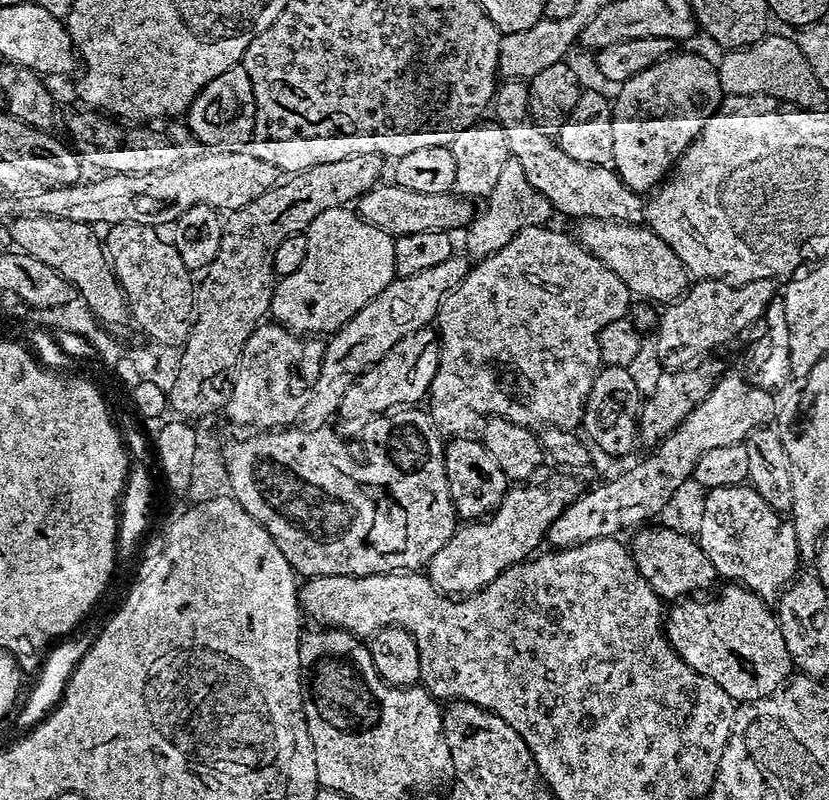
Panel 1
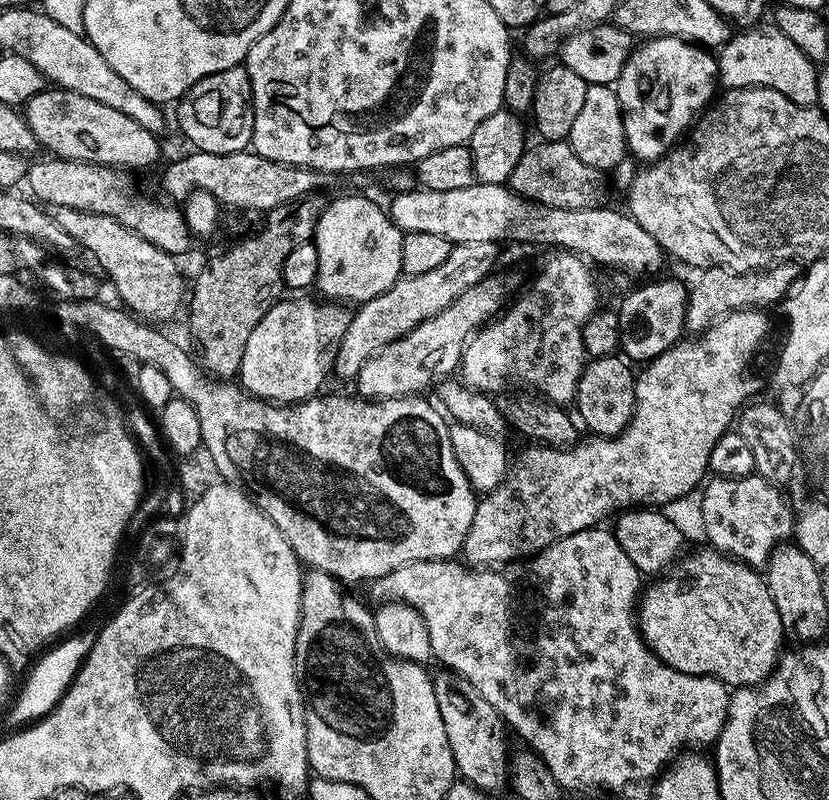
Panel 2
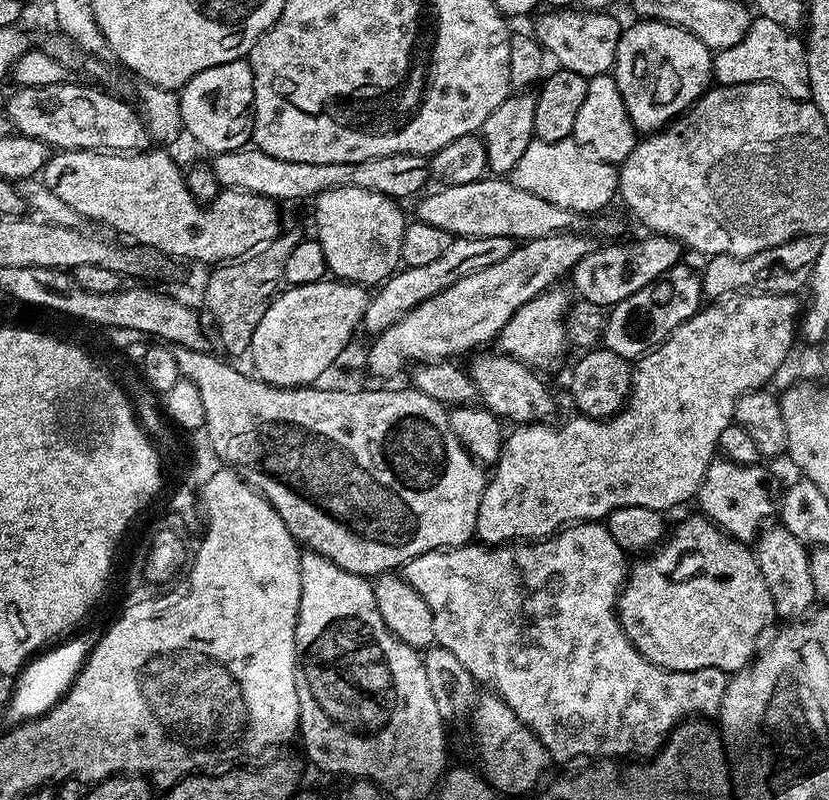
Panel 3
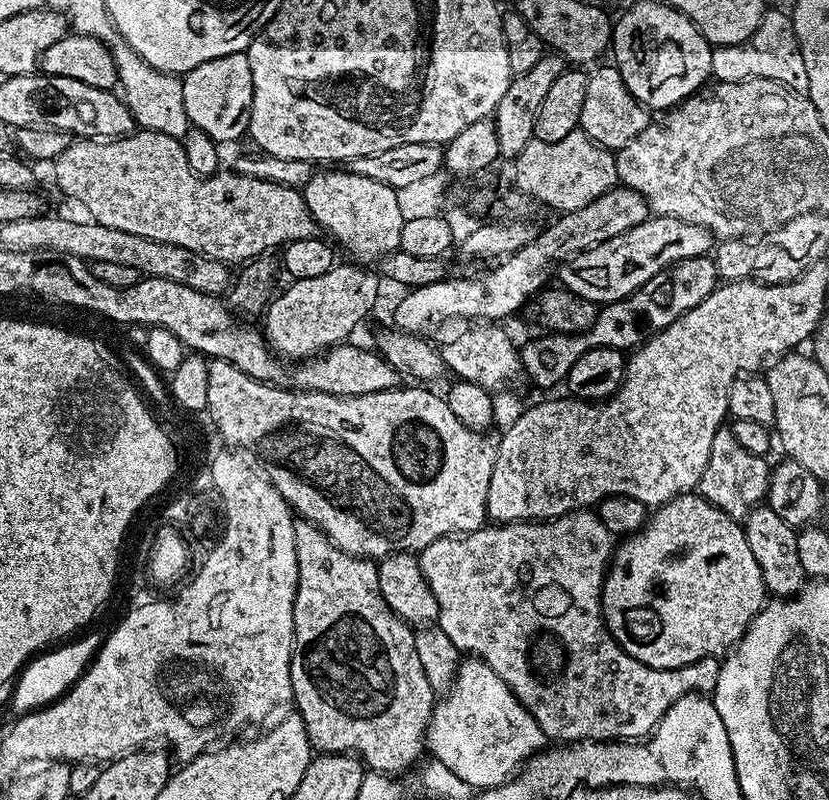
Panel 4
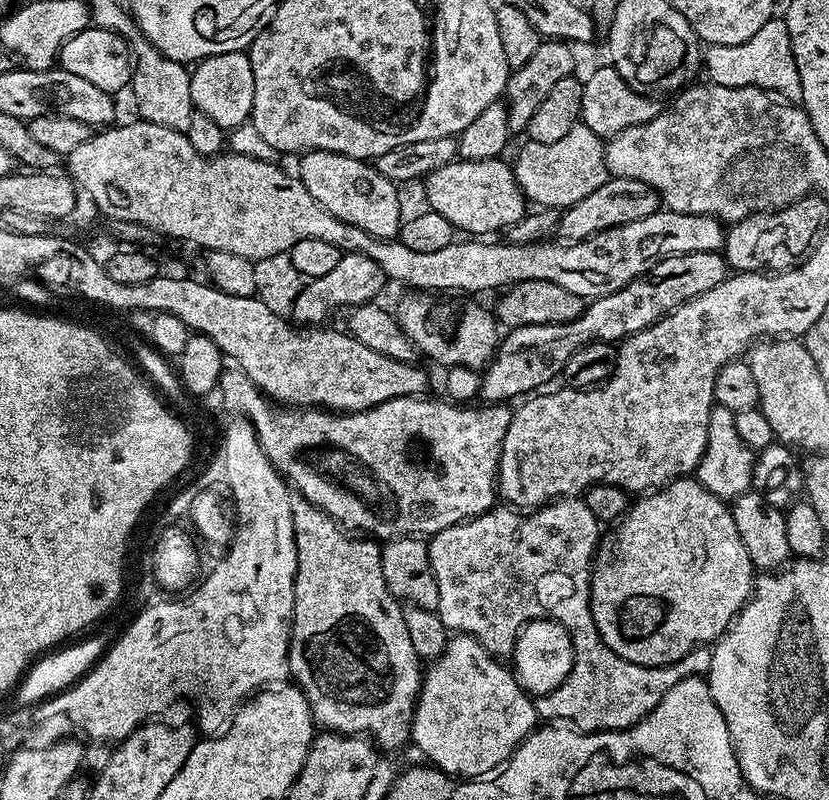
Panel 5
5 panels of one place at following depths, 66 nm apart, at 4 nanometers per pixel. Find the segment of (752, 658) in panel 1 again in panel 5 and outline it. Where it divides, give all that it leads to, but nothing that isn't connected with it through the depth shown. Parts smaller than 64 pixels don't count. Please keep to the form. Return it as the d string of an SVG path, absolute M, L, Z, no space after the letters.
M695 478L671 480L663 488L641 495L637 500L640 501L637 504L635 501L620 517L618 523L609 527L600 537L600 545L596 547L596 558L592 561L590 606L598 634L604 639L606 646L610 646L610 650L614 650L614 654L621 656L629 664L641 664L644 668L660 668L664 664L673 664L683 660L686 654L697 651L701 646L711 645L724 635L729 624L740 615L741 608L753 595L754 569L746 545L738 534L738 526L734 526L731 507L725 501L719 500L706 486L702 486L699 480Z

